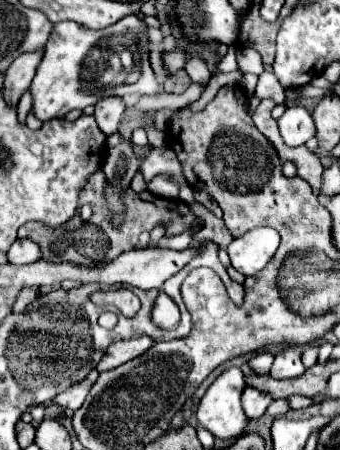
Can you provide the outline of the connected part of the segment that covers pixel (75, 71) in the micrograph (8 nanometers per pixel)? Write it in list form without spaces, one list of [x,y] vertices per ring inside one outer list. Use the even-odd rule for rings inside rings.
[[[125,16],[123,20],[119,20],[113,26],[107,26],[103,30],[87,30],[77,22],[59,22],[55,24],[47,44],[45,44],[45,52],[43,52],[43,60],[37,66],[37,74],[29,86],[29,92],[33,96],[33,106],[31,112],[41,120],[51,120],[51,118],[63,118],[67,112],[75,110],[75,108],[85,108],[85,106],[95,106],[99,102],[99,98],[103,96],[127,96],[127,94],[159,94],[163,90],[163,86],[159,84],[159,80],[155,80],[155,74],[149,66],[149,48],[147,48],[147,34],[145,34],[147,26],[137,18],[137,16]],[[125,32],[135,34],[135,38],[139,38],[139,68],[141,68],[141,76],[139,82],[135,84],[127,84],[127,86],[115,86],[115,88],[91,88],[87,82],[81,80],[81,66],[83,66],[83,58],[89,54],[89,50],[93,46],[99,44],[99,40],[109,38],[109,36],[121,36]]]

